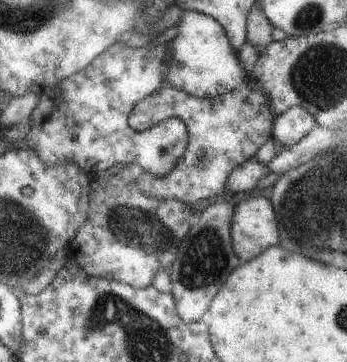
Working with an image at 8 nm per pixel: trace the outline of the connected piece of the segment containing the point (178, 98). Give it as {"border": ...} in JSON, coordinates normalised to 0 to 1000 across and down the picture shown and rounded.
{"border":[[[473,235],[380,296],[366,340],[392,362],[412,362],[473,329],[516,326],[539,351],[536,409],[519,442],[473,486],[432,486],[427,475],[392,467],[380,514],[392,514],[403,536],[444,541],[455,552],[530,561],[599,552],[651,525],[651,486],[669,464],[726,436],[732,420],[781,381],[784,334],[798,318],[778,304],[767,260],[729,235],[582,271]]]}

